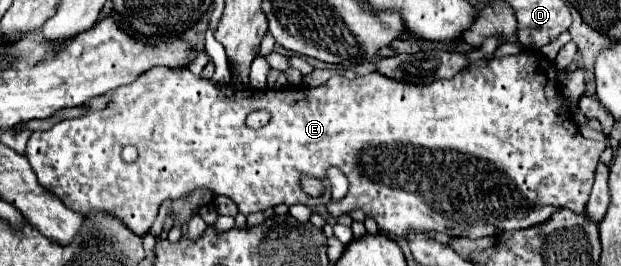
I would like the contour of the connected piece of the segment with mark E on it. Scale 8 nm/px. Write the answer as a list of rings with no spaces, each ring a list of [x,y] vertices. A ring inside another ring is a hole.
[[[519,51],[515,55],[497,57],[497,59],[491,59],[489,65],[485,65],[485,67],[479,67],[479,69],[467,71],[467,73],[457,73],[451,79],[439,79],[437,83],[431,83],[427,87],[415,87],[409,83],[395,83],[383,75],[369,73],[369,75],[353,77],[353,79],[343,77],[343,75],[333,75],[325,85],[307,87],[307,89],[305,87],[289,87],[289,89],[279,89],[279,91],[251,89],[251,87],[235,89],[231,83],[229,85],[211,83],[209,79],[193,75],[189,69],[187,71],[171,71],[169,67],[153,67],[153,69],[141,73],[133,83],[117,87],[111,93],[111,103],[105,109],[89,111],[89,113],[75,117],[75,119],[63,119],[63,121],[55,123],[49,131],[33,131],[27,141],[25,157],[29,159],[31,169],[35,171],[39,185],[43,189],[51,191],[53,195],[57,195],[71,211],[77,211],[81,215],[89,215],[89,213],[97,213],[97,211],[113,215],[125,227],[129,227],[135,235],[145,235],[149,231],[149,227],[155,221],[157,211],[165,199],[181,199],[197,189],[209,189],[215,197],[225,195],[231,201],[235,201],[235,205],[239,207],[239,213],[243,213],[245,217],[255,211],[265,211],[269,207],[275,207],[279,203],[285,203],[285,205],[325,203],[333,217],[349,215],[351,211],[361,209],[367,217],[375,219],[375,223],[379,225],[379,231],[391,239],[407,237],[409,233],[431,233],[431,231],[441,231],[441,233],[447,233],[449,237],[465,235],[465,237],[473,239],[479,235],[493,235],[495,231],[533,227],[533,223],[543,223],[543,219],[549,219],[549,215],[555,207],[567,207],[571,211],[585,211],[589,191],[593,185],[593,173],[595,173],[599,155],[605,149],[605,143],[581,137],[579,127],[573,121],[573,115],[571,113],[563,113],[563,115],[557,113],[559,103],[561,103],[561,89],[555,79],[555,65],[553,65],[553,61],[543,57],[539,51]],[[259,109],[269,111],[271,121],[261,129],[247,127],[245,125],[247,115],[251,111],[259,111]],[[125,145],[133,145],[139,151],[137,161],[125,163],[121,159],[121,149]],[[331,165],[339,167],[349,179],[349,193],[345,195],[345,199],[339,201],[339,205],[331,203],[331,191],[329,191],[329,183],[327,183],[327,169]],[[303,175],[311,175],[311,177],[321,179],[323,187],[327,183],[325,193],[319,197],[307,195],[299,183],[299,179]]]

